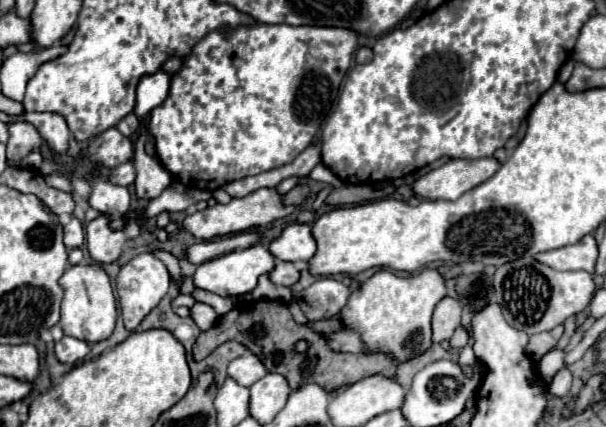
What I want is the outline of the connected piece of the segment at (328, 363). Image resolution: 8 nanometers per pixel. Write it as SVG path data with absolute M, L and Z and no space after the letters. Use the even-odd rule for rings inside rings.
M257 300L257 302L241 304L241 306L233 308L231 314L223 316L219 320L217 328L221 332L207 330L207 332L199 334L197 342L193 344L193 360L195 362L205 360L219 344L223 344L227 340L237 340L243 346L247 346L253 354L257 354L269 372L283 374L293 390L307 382L319 382L321 386L327 386L327 390L333 390L341 384L353 384L353 382L357 382L365 376L371 376L371 374L391 376L395 372L395 368L389 360L373 360L375 358L373 354L345 354L345 352L331 350L321 332L315 332L309 326L301 326L293 320L285 302ZM299 340L305 340L307 346L295 346Z

